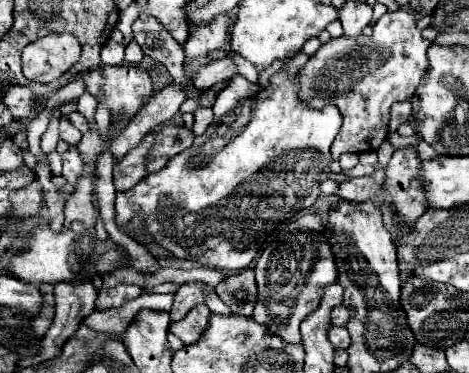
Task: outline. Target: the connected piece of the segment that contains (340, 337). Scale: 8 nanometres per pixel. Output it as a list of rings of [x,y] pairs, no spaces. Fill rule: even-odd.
[[[332,326],[332,328],[328,330],[328,338],[330,338],[330,340],[336,340],[336,342],[334,342],[336,348],[346,348],[346,342],[344,342],[344,340],[348,340],[348,344],[350,344],[350,334],[348,334],[346,328]]]

